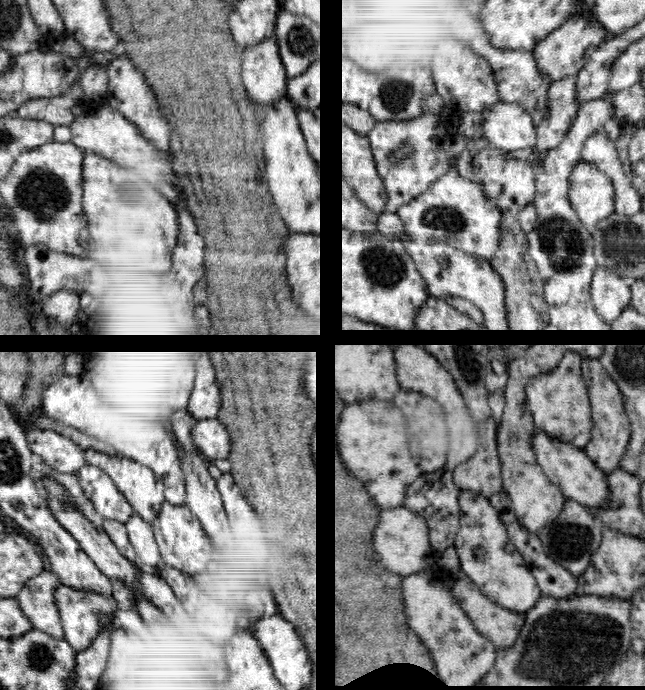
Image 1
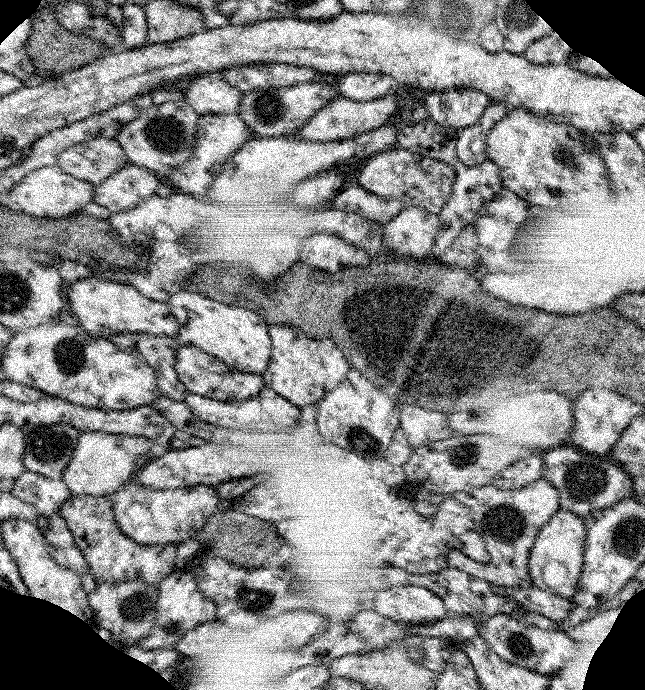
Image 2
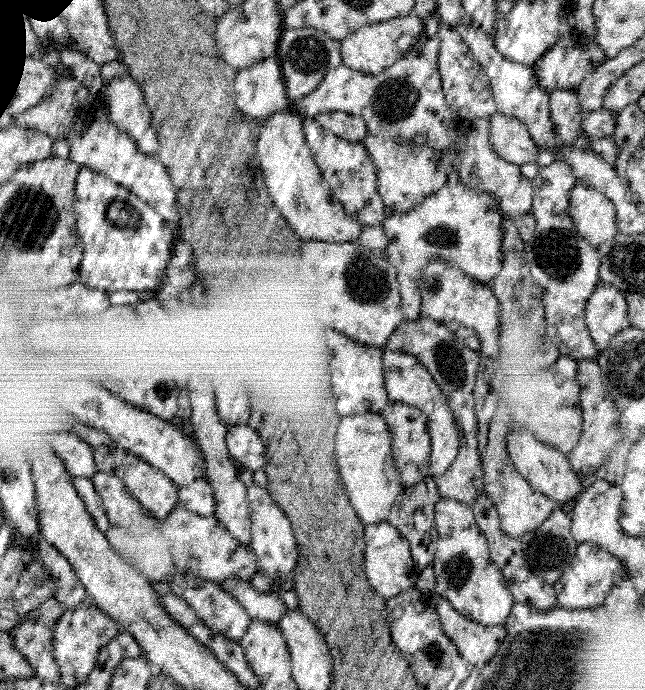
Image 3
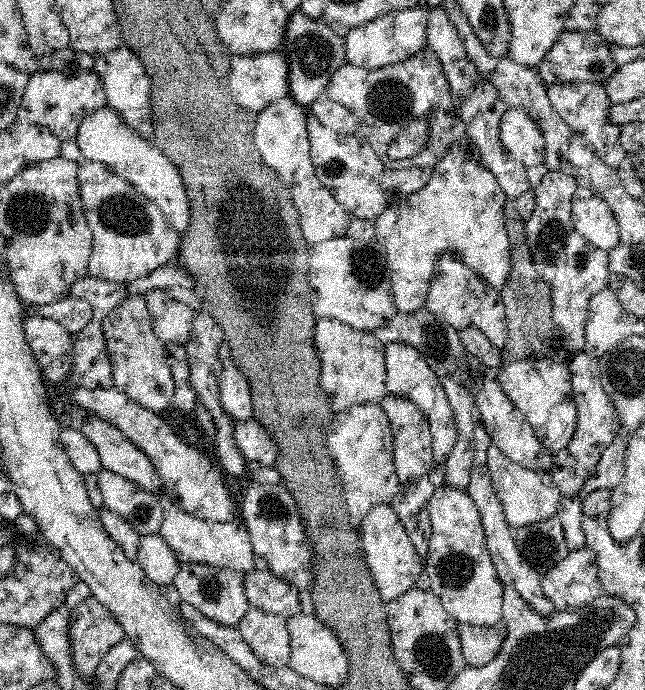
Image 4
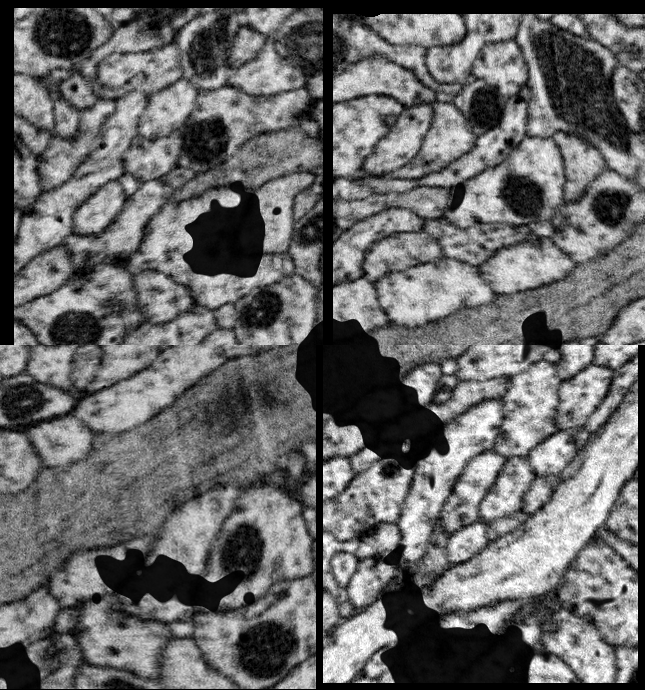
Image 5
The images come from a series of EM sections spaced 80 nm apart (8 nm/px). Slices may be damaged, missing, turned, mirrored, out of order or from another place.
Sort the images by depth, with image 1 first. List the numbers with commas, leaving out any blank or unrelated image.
1, 3, 5, 4, 2

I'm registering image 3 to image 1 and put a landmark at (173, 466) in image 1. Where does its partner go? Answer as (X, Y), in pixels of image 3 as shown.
(199, 476)

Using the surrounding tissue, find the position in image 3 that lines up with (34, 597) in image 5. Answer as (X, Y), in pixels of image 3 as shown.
(111, 38)

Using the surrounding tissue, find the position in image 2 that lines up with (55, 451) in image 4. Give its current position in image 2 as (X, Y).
(381, 64)

